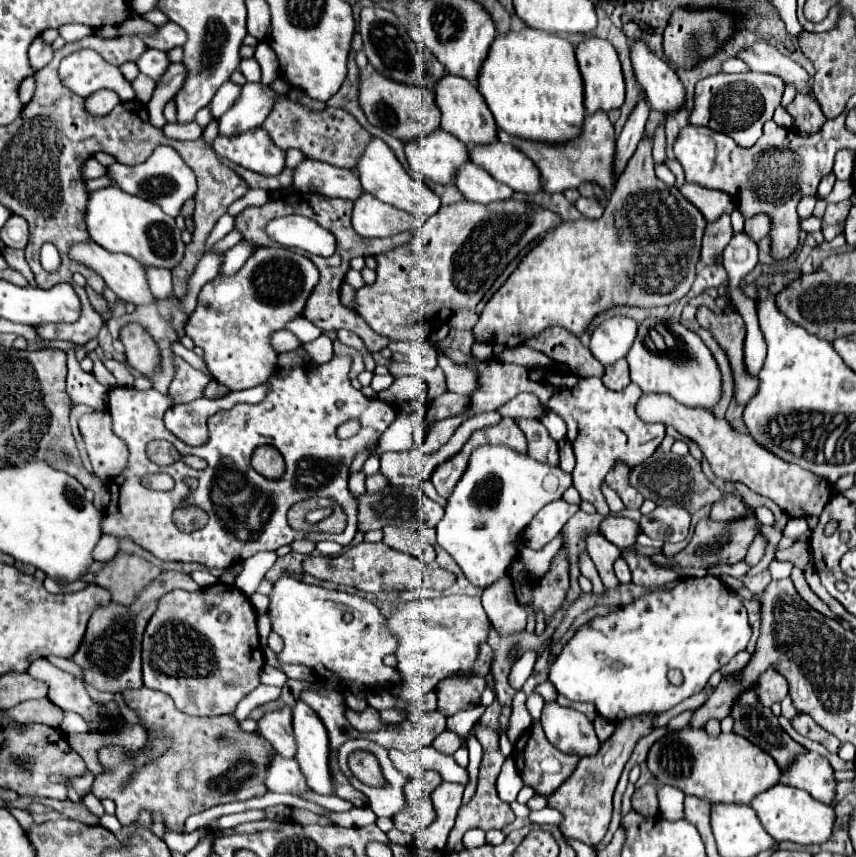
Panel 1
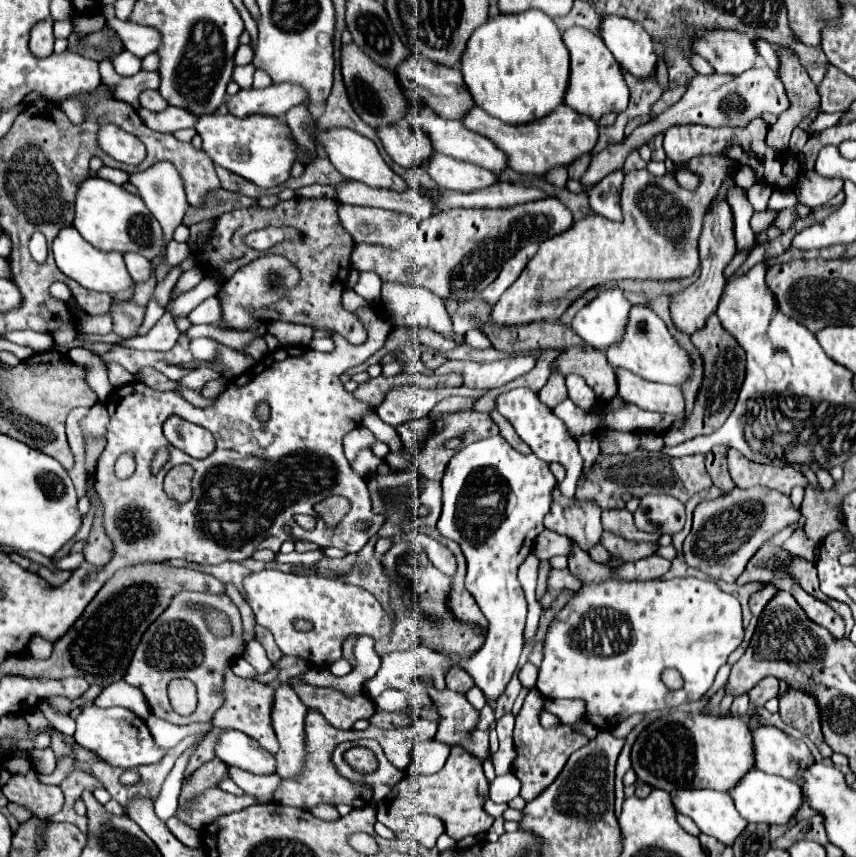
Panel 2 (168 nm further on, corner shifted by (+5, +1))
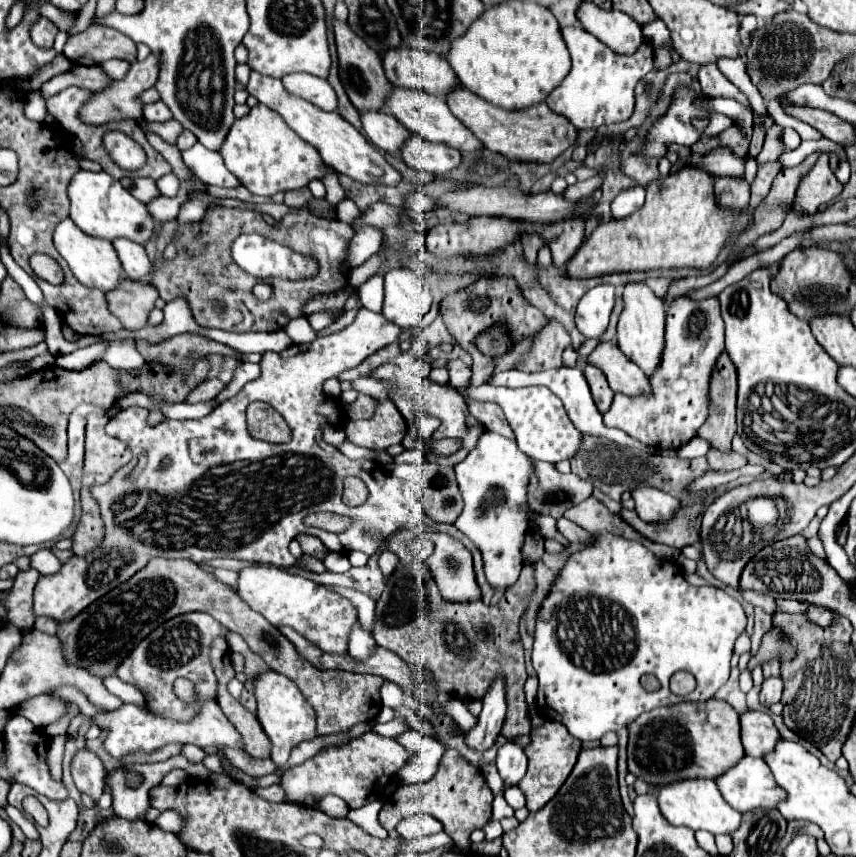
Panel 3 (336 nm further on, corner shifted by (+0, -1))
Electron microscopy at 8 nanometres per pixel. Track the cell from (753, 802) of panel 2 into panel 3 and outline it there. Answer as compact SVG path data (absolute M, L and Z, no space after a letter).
M743 756L741 762L717 776L715 782L725 802L741 814L757 806L775 808L785 798L785 792L777 786L773 774L769 774L769 766L761 758Z

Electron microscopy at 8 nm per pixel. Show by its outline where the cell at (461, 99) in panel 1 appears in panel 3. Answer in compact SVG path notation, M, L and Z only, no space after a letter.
M399 46L399 48L387 50L385 54L381 54L381 60L383 60L385 76L393 86L415 88L415 90L429 92L433 96L445 96L445 90L453 90L453 86L459 86L459 80L457 80L453 68L439 54L433 54L427 50L415 50L409 46Z

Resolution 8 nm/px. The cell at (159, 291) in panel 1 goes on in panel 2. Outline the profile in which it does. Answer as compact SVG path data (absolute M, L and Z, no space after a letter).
M128 252L128 254L124 254L124 262L136 284L146 282L152 276L152 264L144 256L140 256L136 252Z

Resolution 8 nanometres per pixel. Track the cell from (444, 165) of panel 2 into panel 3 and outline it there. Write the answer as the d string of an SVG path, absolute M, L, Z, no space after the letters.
M411 134L401 146L401 160L429 174L445 174L459 166L461 154L447 144L427 142L419 134Z

